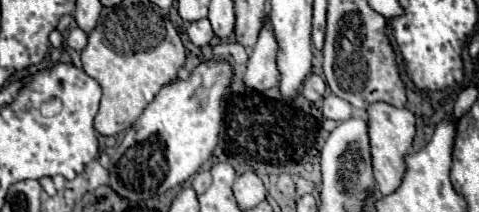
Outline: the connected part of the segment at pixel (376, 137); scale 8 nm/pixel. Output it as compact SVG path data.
M375 102L373 106L367 106L365 110L367 122L369 122L369 146L371 146L371 158L373 158L373 178L377 180L377 186L381 194L391 194L403 178L405 162L403 156L413 144L415 136L415 116L407 108L395 108L385 102Z

